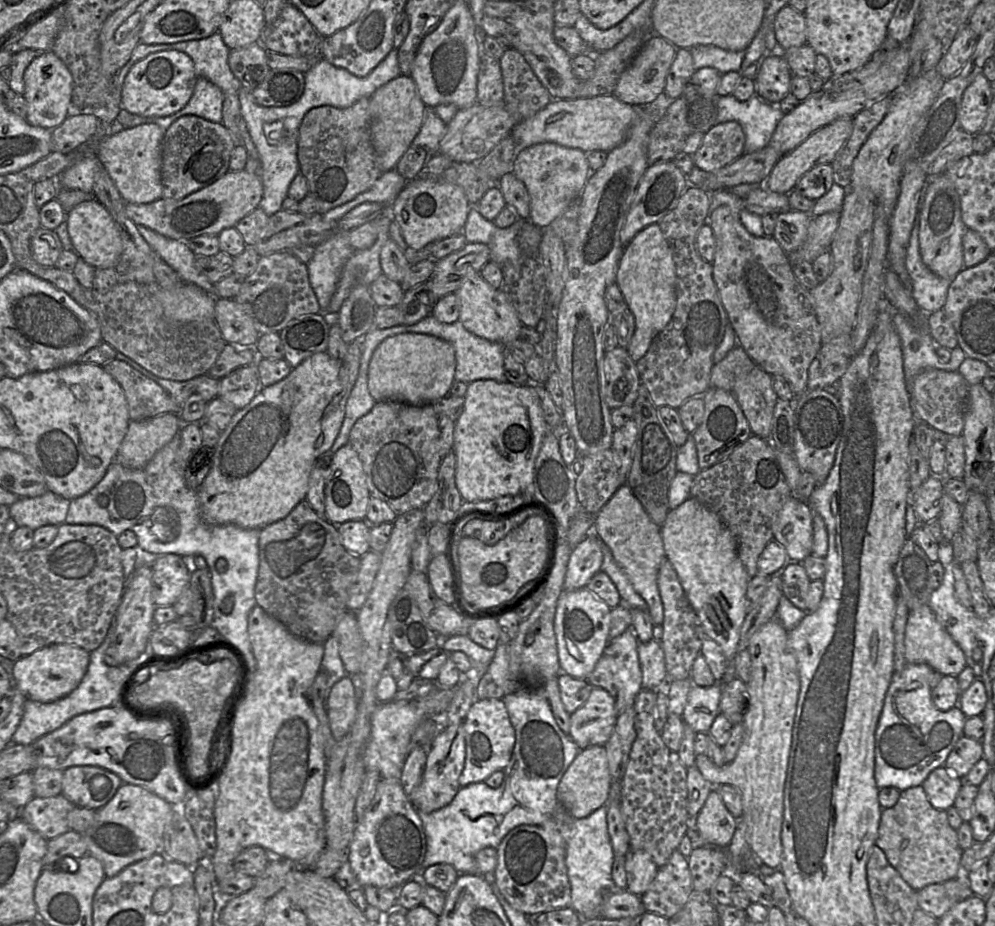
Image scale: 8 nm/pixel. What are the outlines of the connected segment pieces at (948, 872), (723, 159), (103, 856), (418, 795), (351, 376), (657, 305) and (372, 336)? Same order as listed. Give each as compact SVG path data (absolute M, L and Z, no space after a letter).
M922 786L910 787L901 791L893 807L882 809L875 845L885 853L889 863L914 890L967 874L962 872L961 868L962 852L966 849L962 849L959 845L957 830L949 824L946 811L935 809L930 804Z
M736 121L714 125L693 155L694 165L709 173L732 163L744 154L745 134Z
M122 783L114 797L96 811L93 825L85 833L80 834L85 838L88 853L102 863L106 877L111 878L128 865L149 858L160 851L165 830L172 819L173 813L174 806L163 798L142 786Z
M462 725L441 729L427 748L426 763L418 787L408 796L416 810L425 816L448 805L456 796L465 763L466 745Z
M362 340L349 343L343 358L333 358L327 351L315 353L293 368L283 380L261 388L247 406L236 411L213 449L212 467L198 492L204 523L261 530L285 518L306 499L314 464L331 448L343 423L361 354Z
M658 223L641 230L625 247L615 282L635 318L635 331L627 351L636 362L645 355L653 339L670 322L677 302L673 254Z
M432 314L426 316L413 325L400 324L384 329L378 329L376 327L372 328L362 337L363 341L365 341L366 350L363 364L369 364L374 350L385 338L401 333L421 333L433 335L449 342L455 350L456 367L454 380L465 383L470 383L480 379L492 379L498 382L507 382L504 373L504 357L505 354L508 353L506 345L489 341L469 332L459 320L453 323L442 323Z

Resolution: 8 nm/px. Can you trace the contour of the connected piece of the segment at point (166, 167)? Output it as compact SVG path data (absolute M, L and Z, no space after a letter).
M186 115L166 131L162 142L162 198L180 200L222 177L229 171L231 154L237 142L222 123Z

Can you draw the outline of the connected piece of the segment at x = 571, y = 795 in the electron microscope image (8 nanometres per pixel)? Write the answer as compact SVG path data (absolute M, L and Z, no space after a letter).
M605 745L580 750L562 776L556 790L558 802L574 818L585 818L609 801L612 779L609 773Z

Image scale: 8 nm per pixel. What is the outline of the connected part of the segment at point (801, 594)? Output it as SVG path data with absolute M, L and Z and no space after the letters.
M788 562L781 572L783 595L797 608L808 612L808 593L811 583L801 563Z

